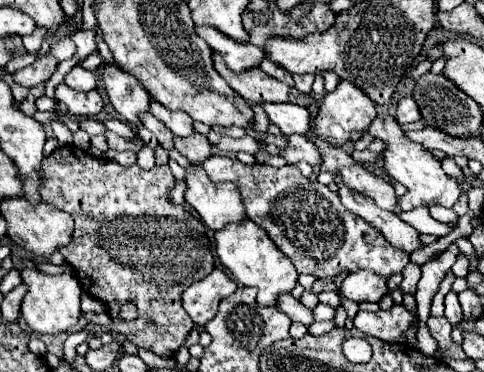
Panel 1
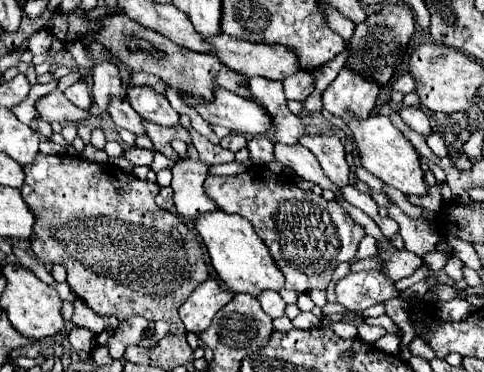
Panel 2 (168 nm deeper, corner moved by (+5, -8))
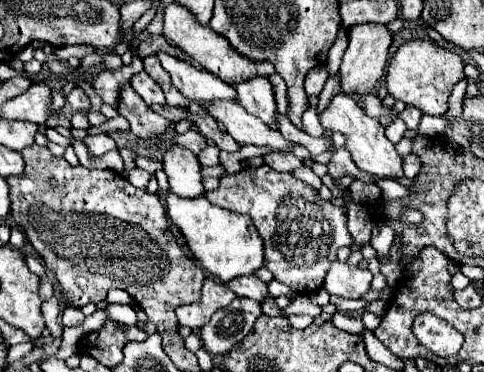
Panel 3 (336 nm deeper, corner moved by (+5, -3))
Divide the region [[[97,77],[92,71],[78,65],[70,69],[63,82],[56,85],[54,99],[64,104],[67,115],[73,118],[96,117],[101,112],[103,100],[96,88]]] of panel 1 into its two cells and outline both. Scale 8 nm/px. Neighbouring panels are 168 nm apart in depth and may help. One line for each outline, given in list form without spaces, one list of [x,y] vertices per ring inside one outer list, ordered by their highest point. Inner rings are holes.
[[[78,63],[66,74],[63,82],[78,92],[91,92],[96,88],[96,80],[97,77],[92,71],[85,70]]]
[[[64,82],[56,85],[53,97],[57,103],[62,102],[66,106],[67,115],[73,118],[96,117],[103,107],[103,100],[96,89],[91,92],[78,92]]]

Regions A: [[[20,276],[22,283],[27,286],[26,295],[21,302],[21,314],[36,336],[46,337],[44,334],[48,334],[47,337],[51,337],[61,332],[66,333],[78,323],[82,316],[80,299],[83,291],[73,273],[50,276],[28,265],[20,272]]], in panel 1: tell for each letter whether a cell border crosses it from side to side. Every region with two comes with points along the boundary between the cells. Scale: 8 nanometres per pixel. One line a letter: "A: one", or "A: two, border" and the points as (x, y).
A: one

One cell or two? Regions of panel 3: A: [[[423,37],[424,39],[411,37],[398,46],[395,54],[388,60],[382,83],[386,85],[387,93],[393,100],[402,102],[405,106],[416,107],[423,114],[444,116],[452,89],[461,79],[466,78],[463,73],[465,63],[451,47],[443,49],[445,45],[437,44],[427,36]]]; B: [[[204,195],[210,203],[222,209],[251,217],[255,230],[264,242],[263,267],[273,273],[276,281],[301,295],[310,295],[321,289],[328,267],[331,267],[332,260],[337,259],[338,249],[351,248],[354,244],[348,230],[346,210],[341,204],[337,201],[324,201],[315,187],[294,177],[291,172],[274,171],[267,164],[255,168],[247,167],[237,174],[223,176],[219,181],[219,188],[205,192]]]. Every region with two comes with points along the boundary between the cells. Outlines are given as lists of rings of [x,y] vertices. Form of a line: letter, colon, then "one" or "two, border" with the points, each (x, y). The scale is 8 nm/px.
A: one
B: one

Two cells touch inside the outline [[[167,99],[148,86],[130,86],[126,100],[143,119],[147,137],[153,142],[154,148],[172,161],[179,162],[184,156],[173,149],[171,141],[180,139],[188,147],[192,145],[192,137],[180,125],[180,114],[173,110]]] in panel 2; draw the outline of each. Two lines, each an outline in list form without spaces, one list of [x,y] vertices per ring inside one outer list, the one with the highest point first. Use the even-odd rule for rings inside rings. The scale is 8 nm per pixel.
[[[130,86],[126,100],[139,114],[140,119],[166,128],[179,127],[180,114],[173,110],[167,99],[148,86]]]
[[[143,120],[145,125],[145,129],[147,132],[147,137],[153,142],[154,148],[157,148],[161,154],[167,156],[174,162],[179,162],[182,160],[184,156],[178,154],[176,150],[173,149],[173,145],[171,145],[171,141],[174,139],[180,139],[185,143],[185,145],[192,145],[192,137],[189,132],[183,128],[183,126],[166,128],[164,126],[159,126],[157,124],[153,124],[148,120]]]

